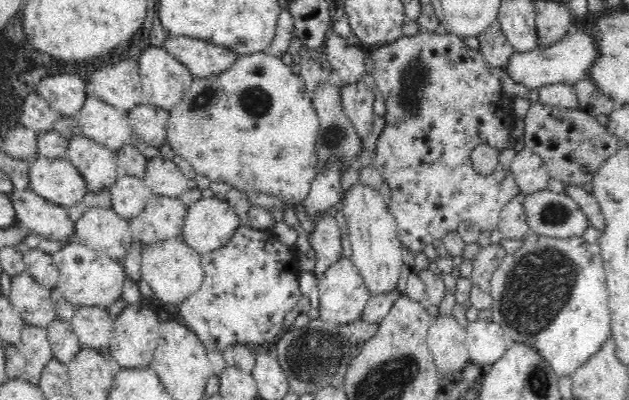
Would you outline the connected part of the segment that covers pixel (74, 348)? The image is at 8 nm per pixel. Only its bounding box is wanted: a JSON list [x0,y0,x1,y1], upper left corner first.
[45,316,83,366]

